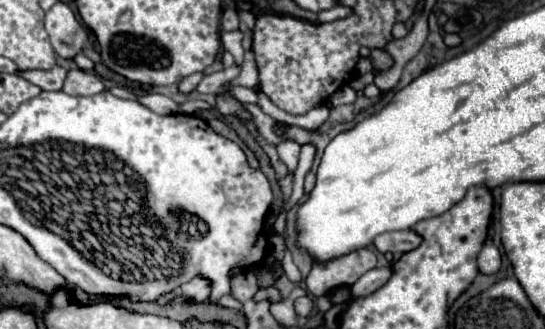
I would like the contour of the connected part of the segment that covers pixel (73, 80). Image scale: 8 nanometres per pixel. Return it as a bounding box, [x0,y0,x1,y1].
[64,70,104,96]

